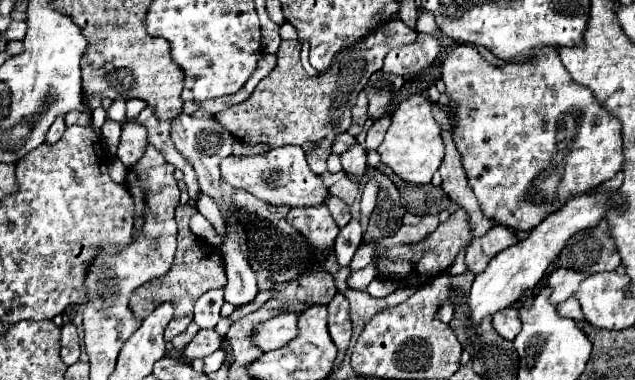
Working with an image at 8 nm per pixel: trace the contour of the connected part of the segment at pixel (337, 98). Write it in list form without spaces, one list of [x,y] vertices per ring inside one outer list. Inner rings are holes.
[[[393,18],[375,28],[369,36],[335,54],[335,64],[327,72],[317,76],[301,74],[299,62],[299,40],[281,40],[277,50],[277,64],[273,72],[263,78],[255,92],[241,104],[235,104],[217,114],[223,128],[227,128],[237,140],[255,144],[263,142],[269,148],[293,144],[305,150],[307,162],[315,174],[327,170],[327,156],[331,154],[331,142],[339,132],[347,132],[351,126],[351,108],[355,106],[357,94],[365,88],[369,76],[383,66],[385,54],[393,46],[411,44],[417,38],[417,32],[409,28],[403,20]]]

